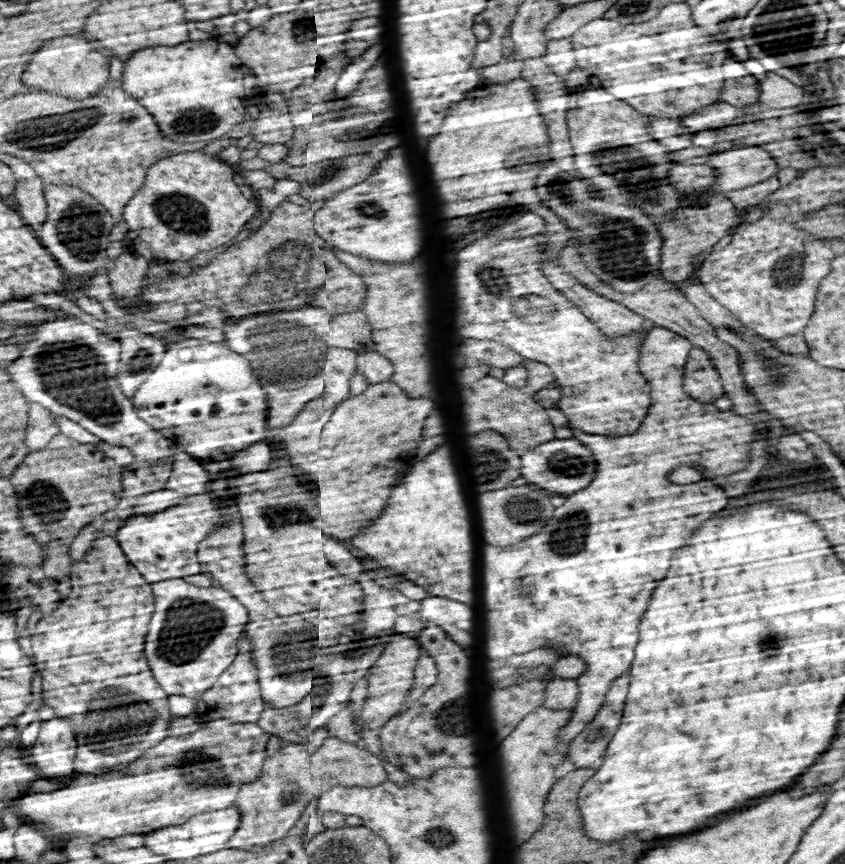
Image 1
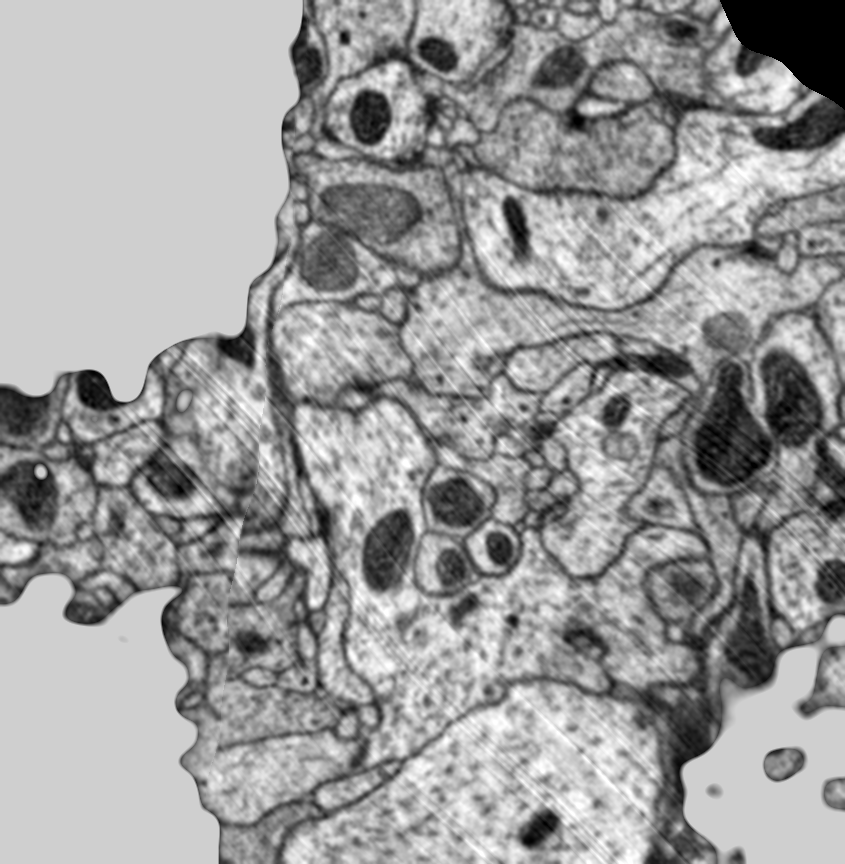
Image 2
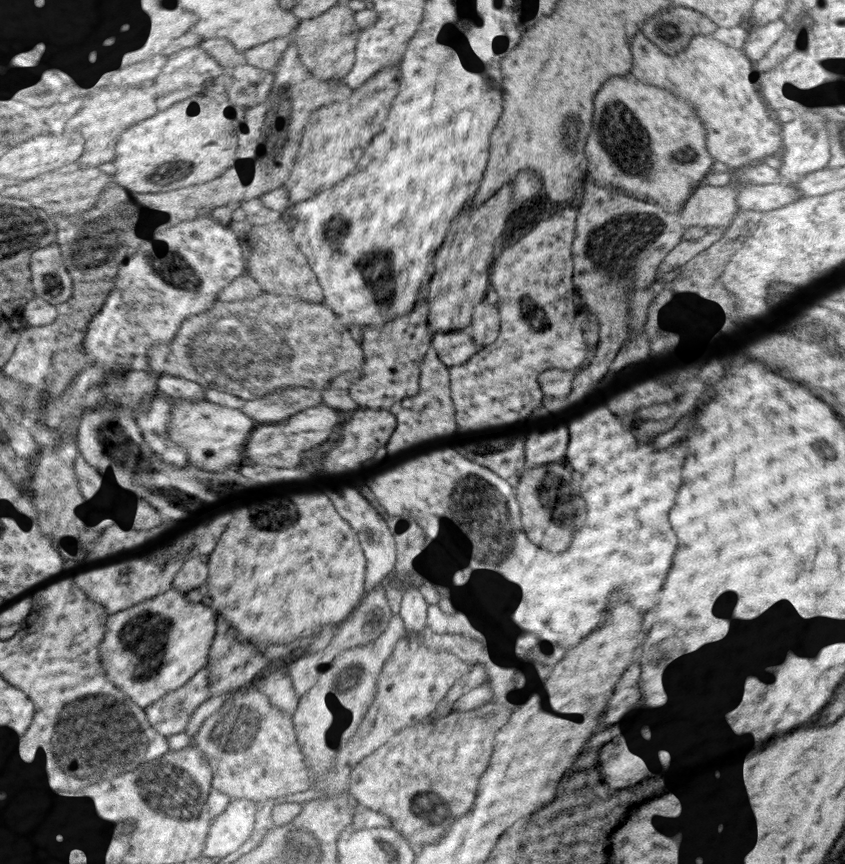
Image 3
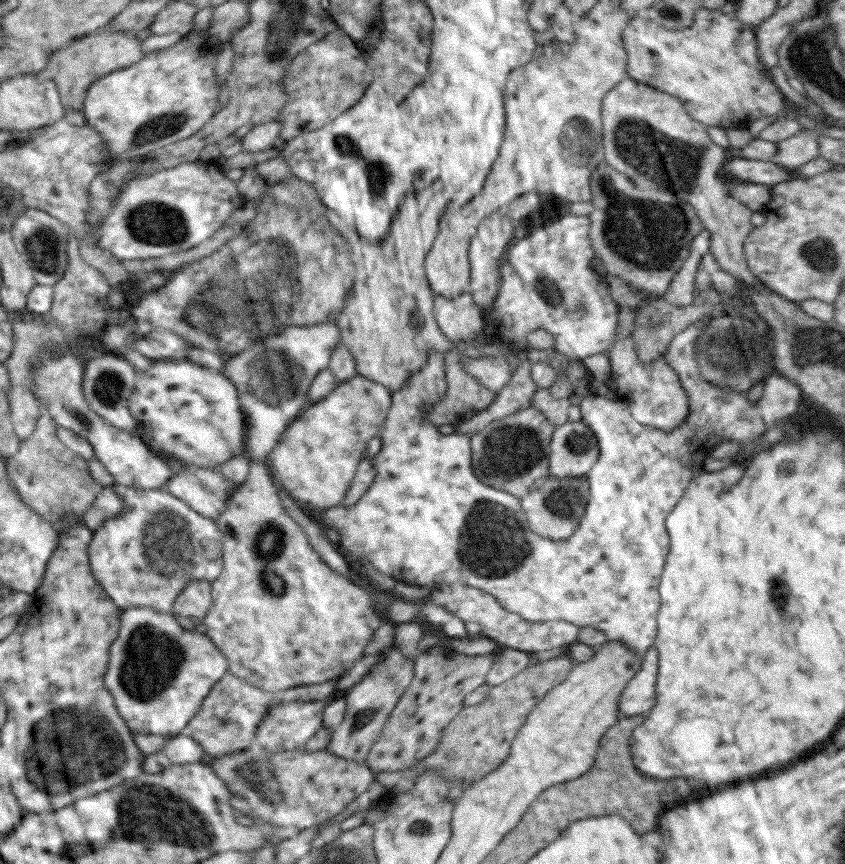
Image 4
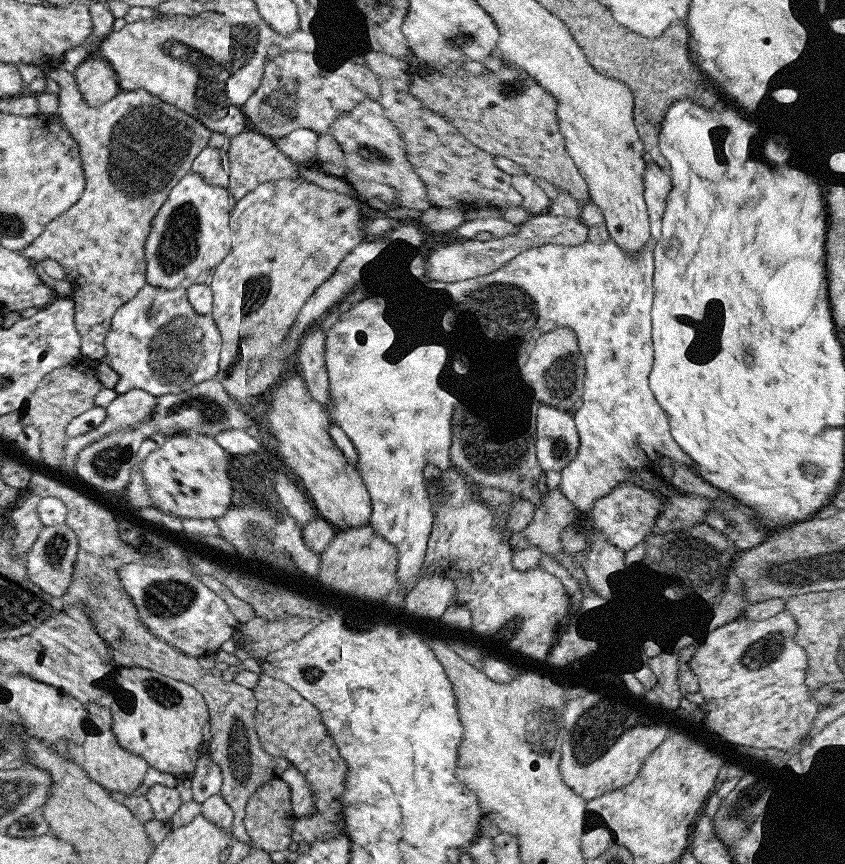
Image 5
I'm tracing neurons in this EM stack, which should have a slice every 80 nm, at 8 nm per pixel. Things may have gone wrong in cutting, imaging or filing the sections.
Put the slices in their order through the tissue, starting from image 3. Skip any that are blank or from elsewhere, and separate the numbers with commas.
3, 5, 4, 2, 1

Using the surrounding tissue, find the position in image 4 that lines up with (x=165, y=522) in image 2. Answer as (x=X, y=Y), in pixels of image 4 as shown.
(x=307, y=749)

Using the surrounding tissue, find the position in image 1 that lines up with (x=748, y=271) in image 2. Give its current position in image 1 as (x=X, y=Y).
(x=505, y=97)

